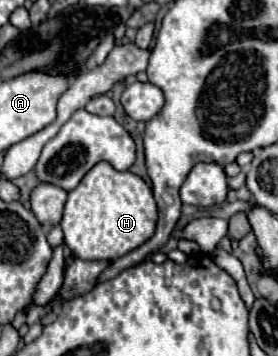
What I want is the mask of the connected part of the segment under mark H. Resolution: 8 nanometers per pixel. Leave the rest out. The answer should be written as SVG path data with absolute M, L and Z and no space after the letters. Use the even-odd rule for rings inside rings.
M98 162L80 184L68 192L62 216L64 242L82 260L116 260L142 246L156 228L156 202L150 186L130 170L120 172Z

